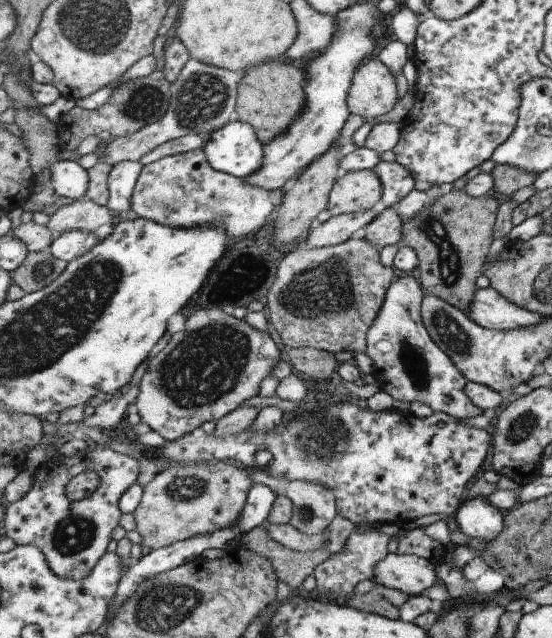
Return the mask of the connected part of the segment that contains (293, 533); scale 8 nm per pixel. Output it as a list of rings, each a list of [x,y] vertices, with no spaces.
[[[266,521],[264,525],[267,527],[269,534],[283,546],[291,550],[298,550],[301,552],[309,552],[310,550],[322,549],[322,545],[326,543],[326,535],[316,534],[308,535],[302,533],[298,528],[292,524],[285,526],[274,526]]]

